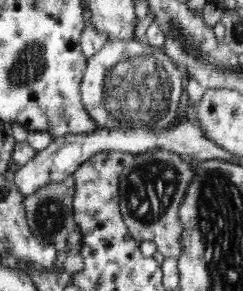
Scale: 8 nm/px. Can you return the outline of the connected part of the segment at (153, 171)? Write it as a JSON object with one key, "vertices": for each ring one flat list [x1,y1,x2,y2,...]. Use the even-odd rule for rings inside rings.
{"vertices":[[162,148,136,154,120,174,119,194,120,211,128,231,139,242,153,241,166,257,179,259,182,253,182,233,184,222,180,218,180,207,186,199,188,187,196,177,194,163,185,156]]}

